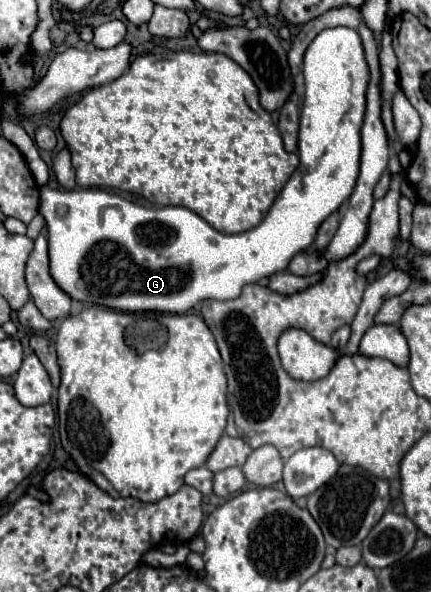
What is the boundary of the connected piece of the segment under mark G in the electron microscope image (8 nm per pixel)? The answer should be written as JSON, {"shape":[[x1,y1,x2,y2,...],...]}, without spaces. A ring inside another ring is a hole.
{"shape":[[335,26,335,28,325,28,321,30,313,42,309,44,305,58,303,58,303,78,305,78,305,100,303,100,303,110,301,110,301,124,299,124,299,166,293,172,293,176,289,178,289,182,283,186,283,190,279,192,277,200,273,202,271,210,267,212,267,216,263,218,263,222,247,232,241,234,223,234,217,232,213,226,209,226,199,214,195,214,189,208,183,206,151,206,146,207,129,200,125,200,121,196,107,191,102,188,79,188,79,190,53,190,49,186,41,186,39,188,39,212,43,214,45,222,47,222,47,234,49,234,49,258,51,258,51,276,55,278,55,282,73,298,73,300,83,300,89,304,97,304,97,306,107,306,113,310,123,310,123,312,141,312,141,310,155,310,155,312,173,312,173,314,185,314,187,310,191,310,197,302,213,298,213,300,231,300,235,296,239,296,239,292,243,290,243,286,247,284,255,284,261,278,267,278,275,272,283,272,287,270,291,258,299,252,303,252,305,248,309,248,317,236,319,224,323,224,323,220,327,216,331,216,331,212,337,212,341,208,341,204,351,196,353,188,355,188,355,180,359,176,359,156,361,156,361,126,363,126,363,118,365,118,365,94,367,94,367,86,369,86,369,66,363,54,363,46,361,46,361,36,357,34,357,30,347,28,347,26],[105,208,119,208,119,222,103,222,103,212]]}

